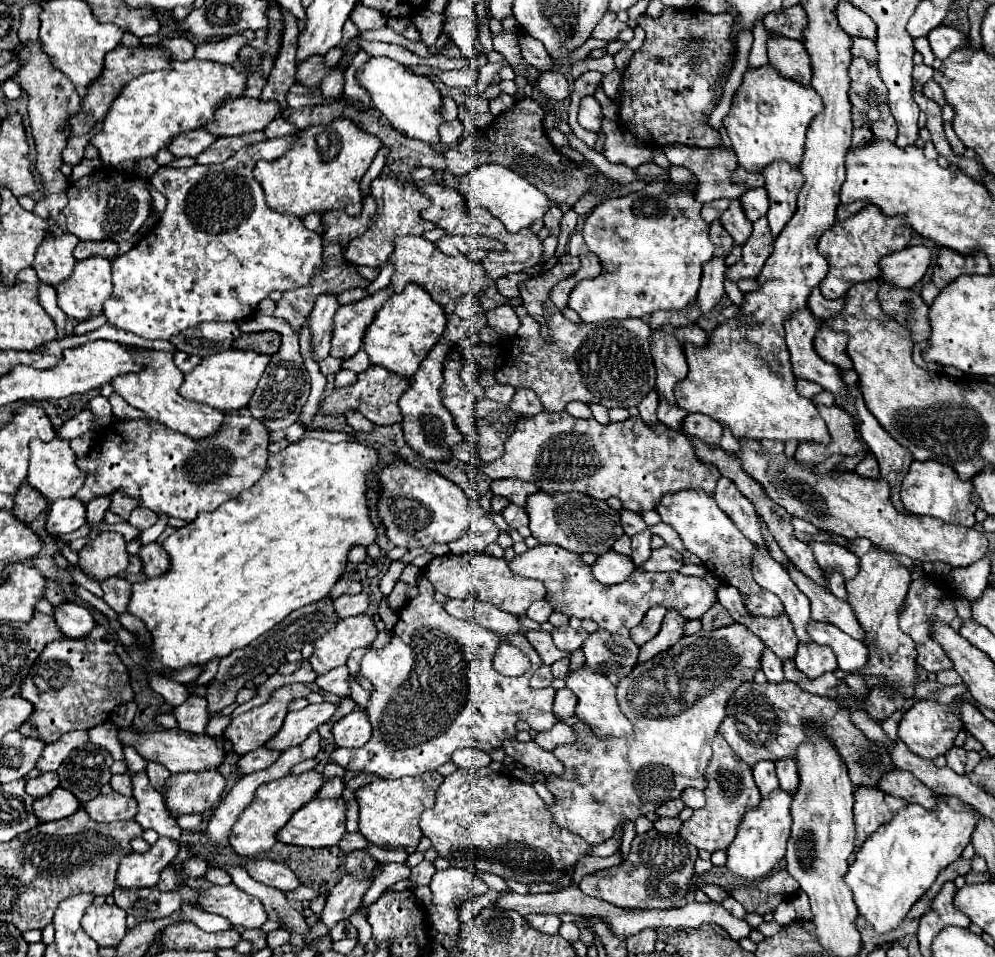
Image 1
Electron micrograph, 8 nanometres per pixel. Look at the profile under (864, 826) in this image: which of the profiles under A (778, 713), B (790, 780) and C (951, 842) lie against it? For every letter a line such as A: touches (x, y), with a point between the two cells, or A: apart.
A: touches (866, 786)
B: apart
C: touches (883, 825)

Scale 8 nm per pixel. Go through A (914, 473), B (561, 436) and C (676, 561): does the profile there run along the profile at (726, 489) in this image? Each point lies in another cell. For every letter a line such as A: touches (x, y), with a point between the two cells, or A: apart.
A: apart
B: touches (715, 486)
C: apart

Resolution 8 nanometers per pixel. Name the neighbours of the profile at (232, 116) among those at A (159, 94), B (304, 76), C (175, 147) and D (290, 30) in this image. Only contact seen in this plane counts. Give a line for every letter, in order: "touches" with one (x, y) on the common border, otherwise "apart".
A: touches (219, 107)
B: apart
C: touches (209, 132)
D: touches (271, 100)

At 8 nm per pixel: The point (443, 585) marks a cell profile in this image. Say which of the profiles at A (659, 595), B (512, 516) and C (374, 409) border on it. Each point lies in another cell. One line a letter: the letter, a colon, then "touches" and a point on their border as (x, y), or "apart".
A: touches (528, 577)
B: apart
C: apart

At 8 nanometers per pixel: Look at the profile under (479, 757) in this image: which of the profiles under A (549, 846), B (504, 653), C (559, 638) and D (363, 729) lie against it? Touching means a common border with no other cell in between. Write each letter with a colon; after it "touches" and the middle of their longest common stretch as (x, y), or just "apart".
A: touches (472, 768)
B: apart
C: apart
D: apart

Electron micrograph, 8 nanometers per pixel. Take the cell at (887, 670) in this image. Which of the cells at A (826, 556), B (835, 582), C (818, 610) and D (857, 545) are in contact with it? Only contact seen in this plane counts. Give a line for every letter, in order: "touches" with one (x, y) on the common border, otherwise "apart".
A: touches (857, 571)
B: touches (845, 590)
C: touches (856, 618)
D: touches (867, 551)

